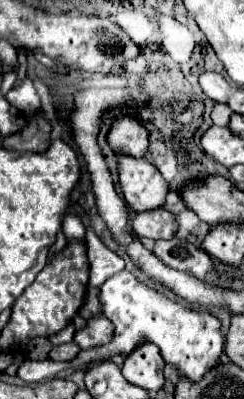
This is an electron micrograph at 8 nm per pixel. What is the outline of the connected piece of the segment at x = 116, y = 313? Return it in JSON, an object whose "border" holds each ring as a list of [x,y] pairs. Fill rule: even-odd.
{"border":[[[128,270],[114,274],[110,280],[106,280],[100,288],[100,302],[104,316],[116,326],[114,338],[110,344],[94,350],[80,350],[80,354],[66,362],[54,362],[50,358],[46,360],[24,360],[22,366],[18,368],[18,376],[24,382],[42,382],[48,378],[58,376],[66,368],[80,368],[88,366],[90,362],[100,362],[100,360],[110,360],[112,356],[128,356],[132,354],[140,344],[150,342],[156,344],[162,352],[162,358],[176,366],[182,376],[186,376],[192,382],[198,382],[206,372],[222,364],[224,360],[224,336],[220,332],[220,320],[206,312],[206,310],[190,310],[184,308],[182,304],[158,294],[156,290],[144,286],[142,282],[136,280],[136,276]]]}

